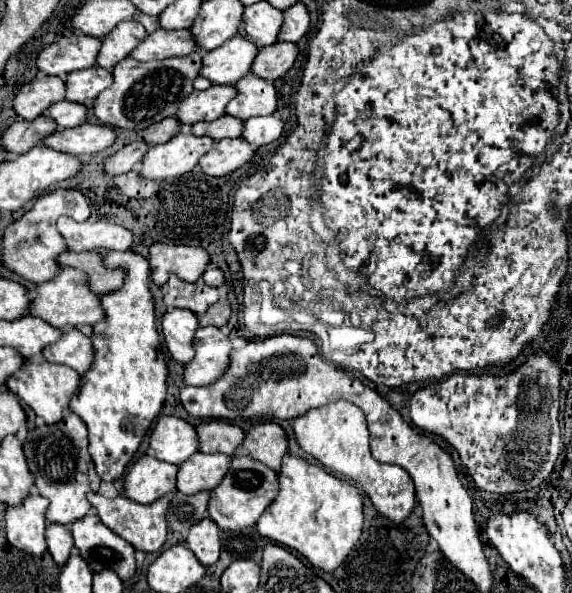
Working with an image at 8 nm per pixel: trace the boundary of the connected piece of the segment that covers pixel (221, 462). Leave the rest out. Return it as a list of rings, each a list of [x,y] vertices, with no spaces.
[[[195,452],[191,458],[177,466],[177,490],[183,494],[213,490],[221,482],[221,476],[225,476],[229,470],[229,460],[229,456],[221,454]]]

